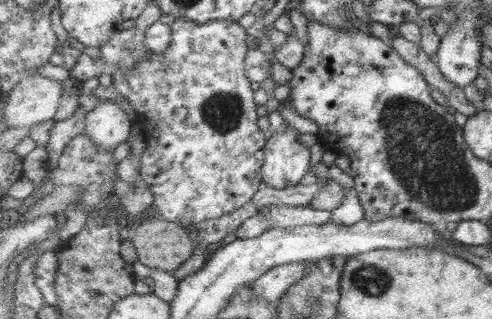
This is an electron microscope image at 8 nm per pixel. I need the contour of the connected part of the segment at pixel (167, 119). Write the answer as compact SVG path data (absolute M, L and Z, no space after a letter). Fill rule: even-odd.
M187 17L175 18L173 26L172 47L162 54L146 55L142 63L138 63L135 70L124 68L115 71L112 75L112 86L117 93L129 98L130 104L136 109L138 122L143 124L144 133L147 136L147 148L141 156L139 171L141 179L150 184L156 193L152 213L158 218L166 221L183 223L185 226L196 226L201 221L216 219L235 212L252 201L260 185L263 183L263 167L266 160L267 140L264 133L258 128L258 115L256 114L256 101L254 101L254 89L252 80L247 76L245 61L248 51L252 48L249 45L250 36L246 29L234 20L214 20L201 24L192 21Z

